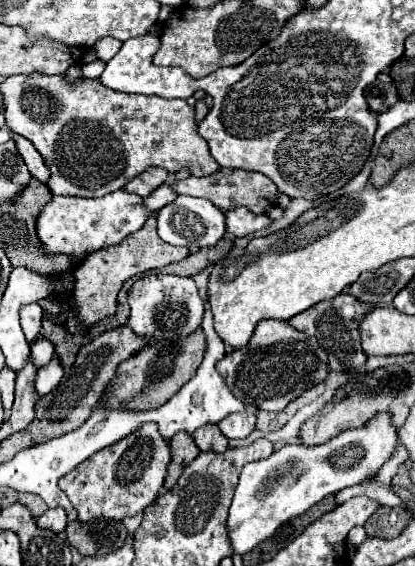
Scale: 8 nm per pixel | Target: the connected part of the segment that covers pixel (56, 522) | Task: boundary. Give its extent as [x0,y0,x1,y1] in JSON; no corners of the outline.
[37,507,67,533]

